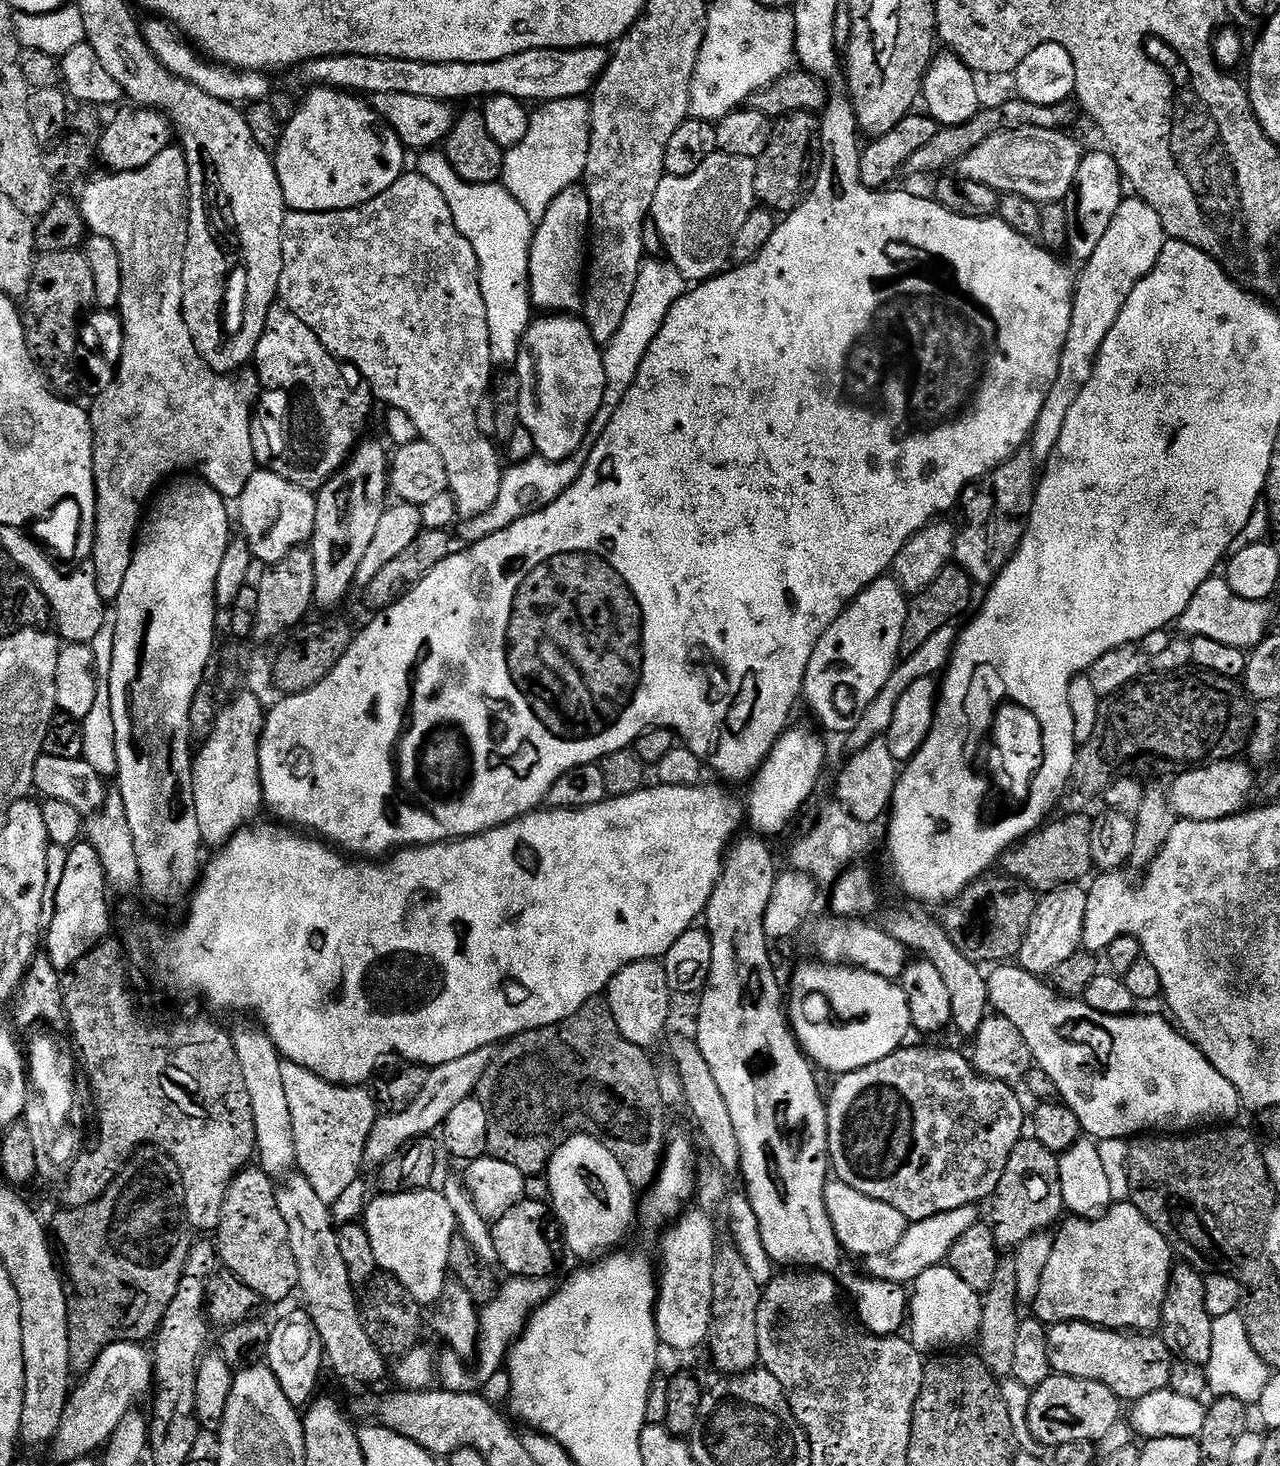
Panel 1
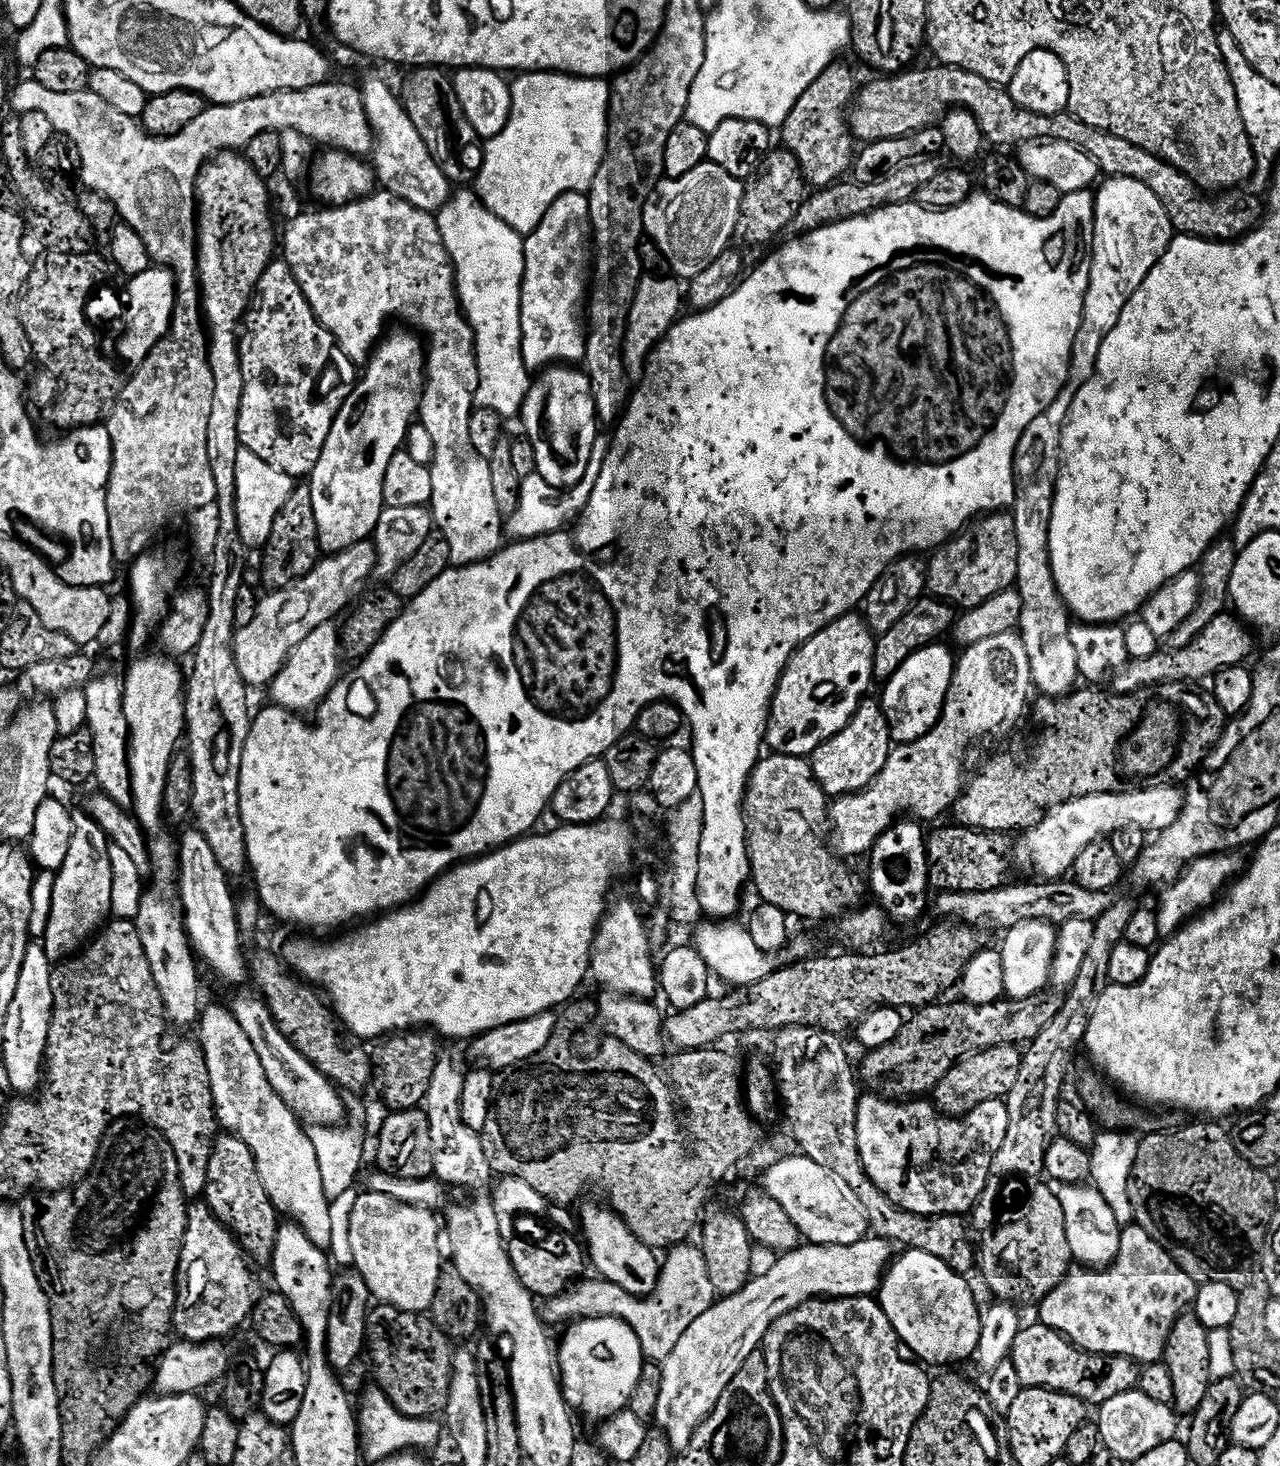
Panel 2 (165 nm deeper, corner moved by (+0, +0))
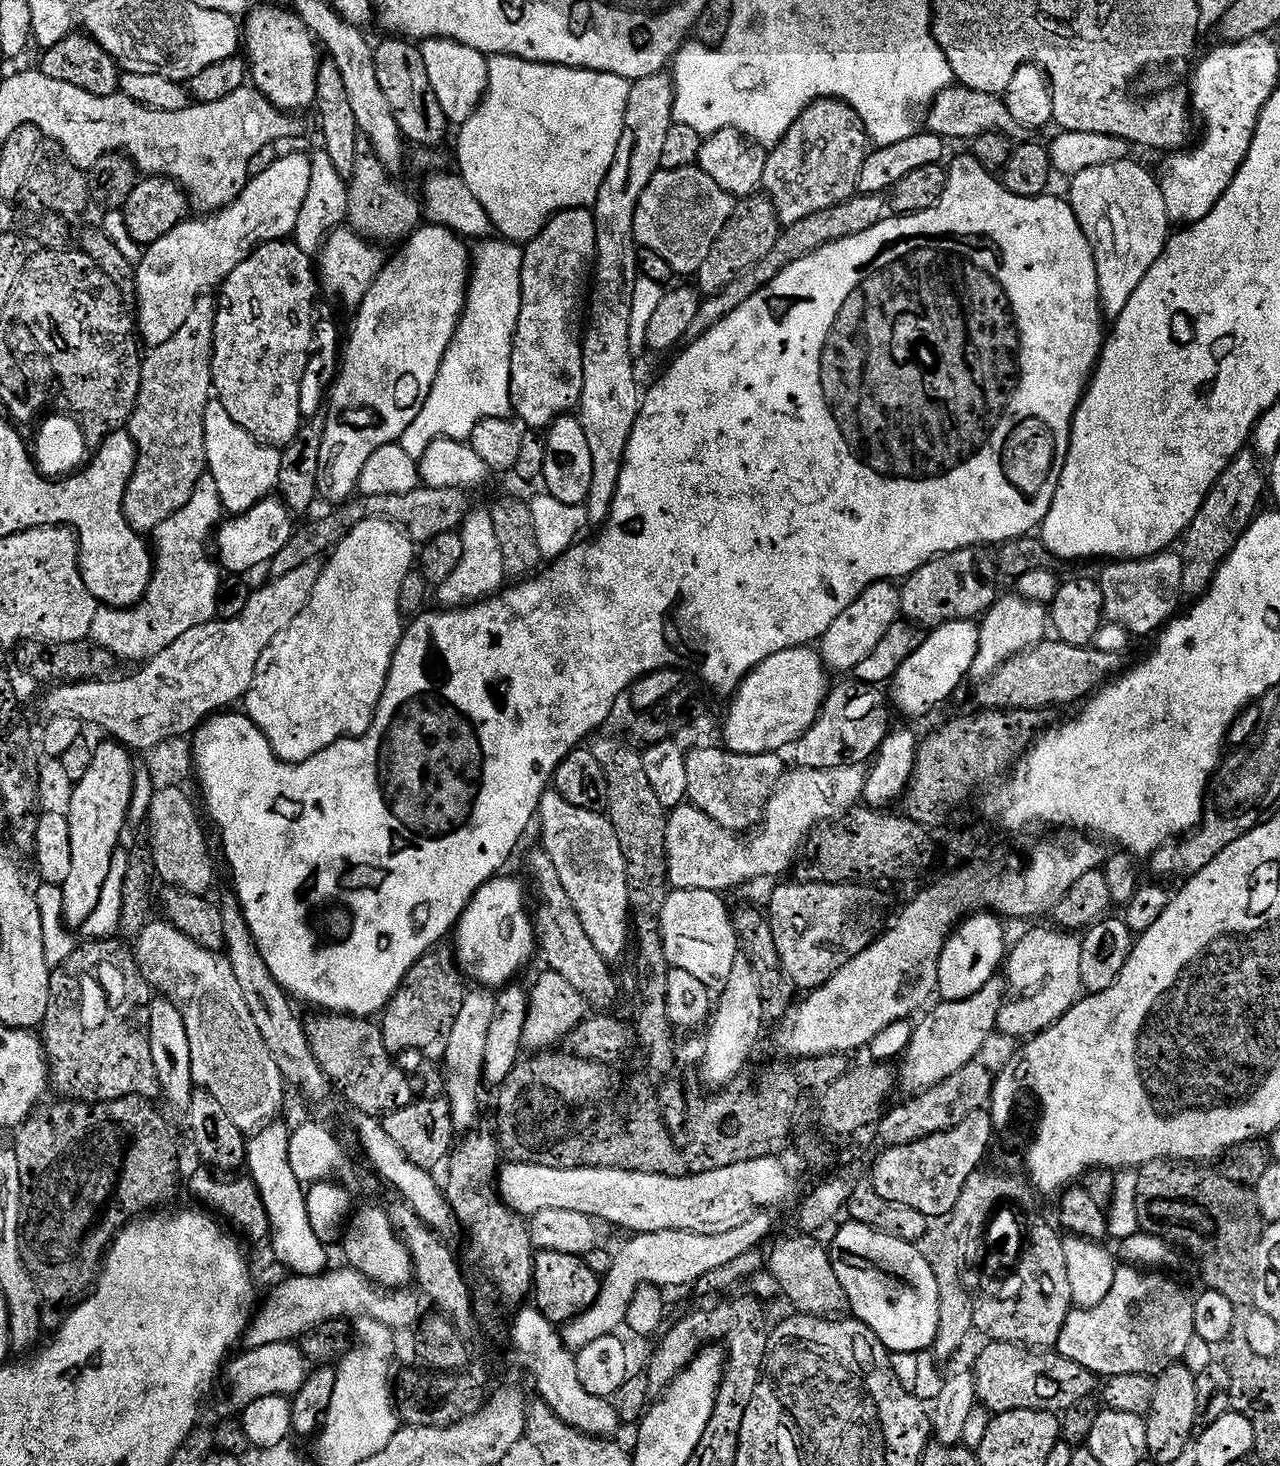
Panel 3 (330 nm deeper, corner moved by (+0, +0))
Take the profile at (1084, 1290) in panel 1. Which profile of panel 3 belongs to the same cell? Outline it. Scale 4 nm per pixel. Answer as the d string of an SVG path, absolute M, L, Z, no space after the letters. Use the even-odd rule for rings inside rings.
M1120 1266L1117 1267L1116 1277L1109 1294L1103 1298L1102 1302L1093 1308L1073 1307L1069 1312L1066 1322L1062 1326L1062 1334L1058 1334L1058 1342L1055 1346L1055 1351L1061 1356L1070 1358L1070 1362L1078 1362L1078 1366L1082 1366L1086 1370L1090 1370L1098 1378L1107 1378L1109 1376L1117 1376L1118 1374L1142 1374L1143 1376L1151 1376L1153 1378L1165 1372L1170 1365L1179 1364L1183 1361L1186 1354L1186 1346L1190 1346L1190 1342L1196 1336L1194 1330L1194 1306L1196 1305L1193 1293L1188 1293L1182 1285L1176 1280L1171 1280L1171 1275L1161 1274L1156 1270L1141 1270L1136 1266Z

